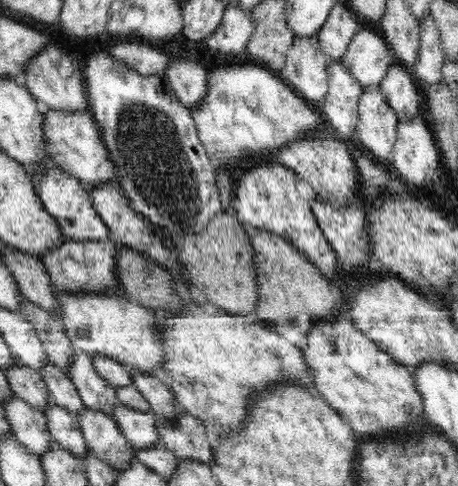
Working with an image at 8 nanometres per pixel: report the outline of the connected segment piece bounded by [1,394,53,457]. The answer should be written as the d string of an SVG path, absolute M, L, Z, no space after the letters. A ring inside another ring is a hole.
M19 396L2 402L2 409L6 411L6 419L10 423L13 436L28 452L39 457L46 454L52 446L52 435L48 429L48 421L44 412L36 410Z

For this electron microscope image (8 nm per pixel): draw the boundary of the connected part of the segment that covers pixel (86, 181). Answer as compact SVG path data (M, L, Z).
M45 107L44 138L46 144L44 147L50 153L52 162L70 176L77 178L87 191L117 178L114 163L89 109L68 112Z

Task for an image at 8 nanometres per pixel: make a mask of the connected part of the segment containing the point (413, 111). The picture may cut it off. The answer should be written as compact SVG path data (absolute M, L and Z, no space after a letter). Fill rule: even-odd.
M390 64L384 80L378 86L400 120L414 118L420 110L418 90L414 81L416 81L414 75L406 72L406 69Z

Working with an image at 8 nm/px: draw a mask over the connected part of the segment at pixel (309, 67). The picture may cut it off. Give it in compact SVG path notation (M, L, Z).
M317 36L294 38L284 61L279 79L300 98L318 108L328 92L329 58L321 50Z

